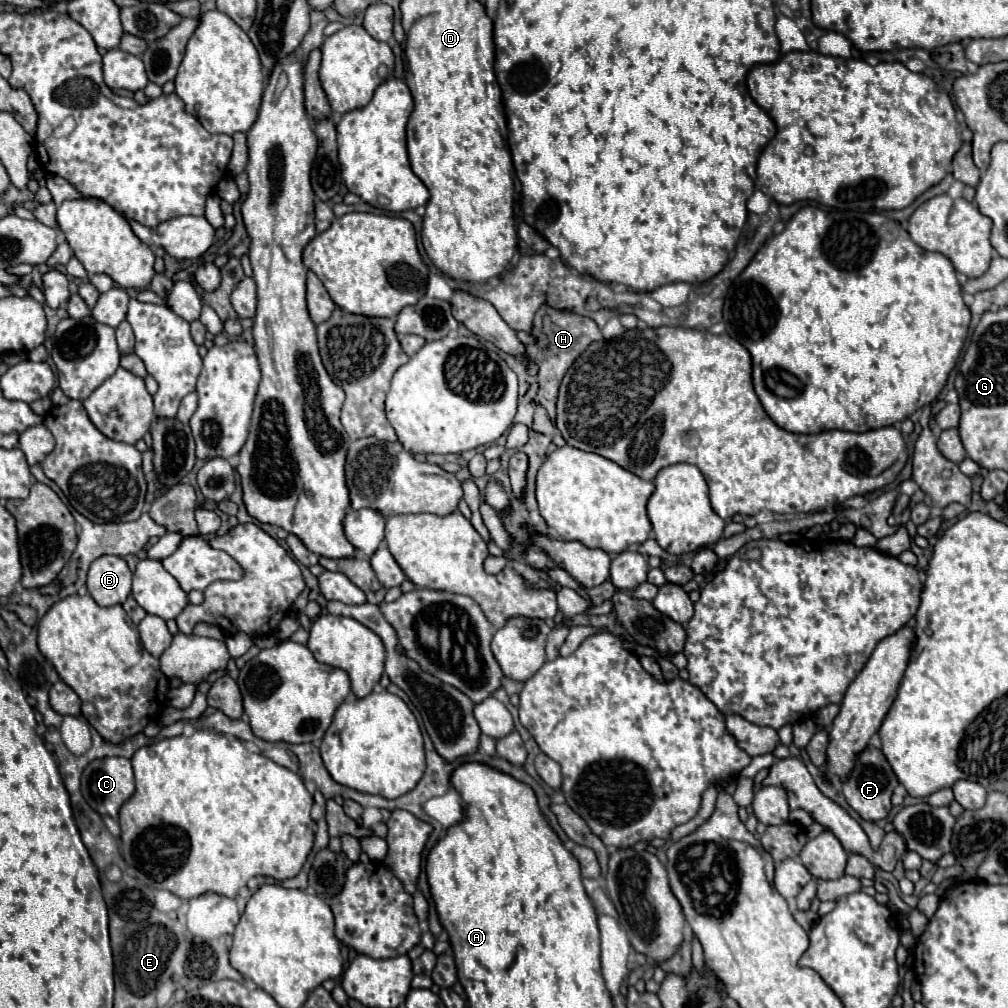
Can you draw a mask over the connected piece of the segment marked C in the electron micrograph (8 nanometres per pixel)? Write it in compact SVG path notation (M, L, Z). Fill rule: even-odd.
M126 758L92 760L82 772L82 796L100 816L118 820L118 810L132 794L134 774Z

